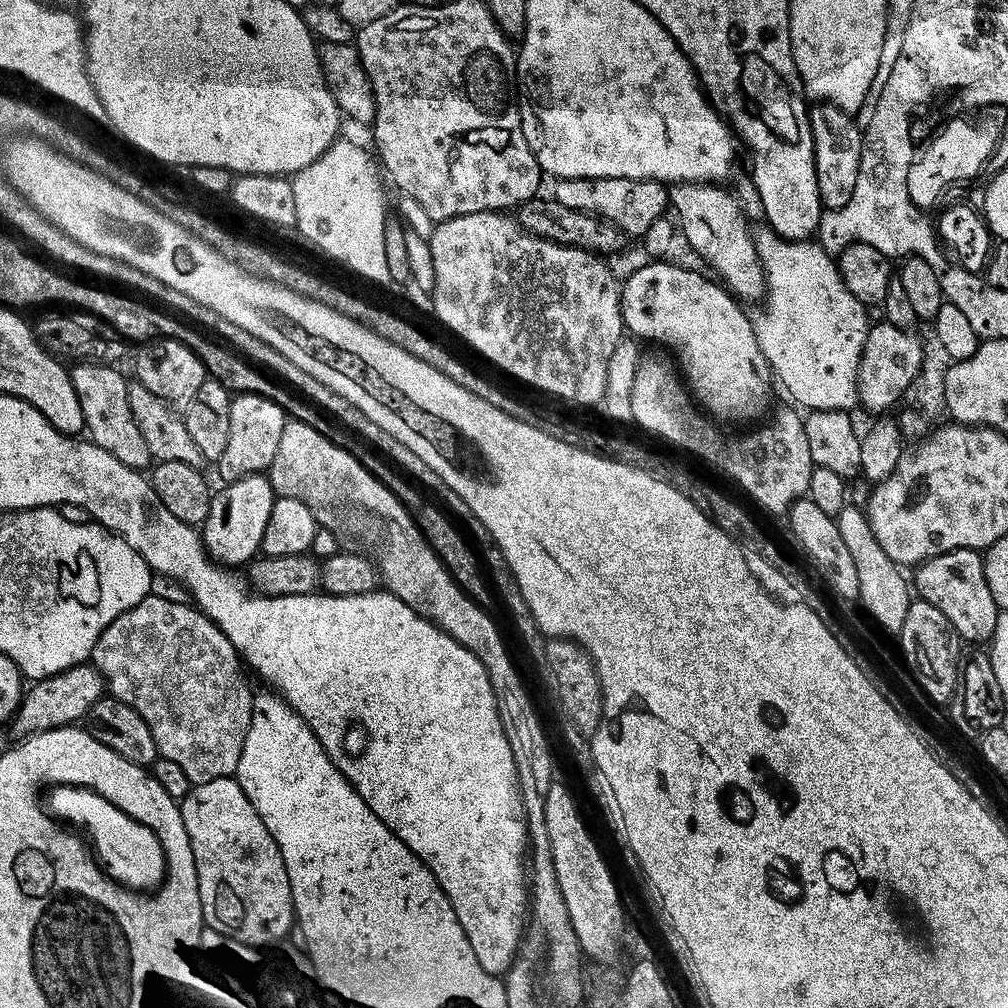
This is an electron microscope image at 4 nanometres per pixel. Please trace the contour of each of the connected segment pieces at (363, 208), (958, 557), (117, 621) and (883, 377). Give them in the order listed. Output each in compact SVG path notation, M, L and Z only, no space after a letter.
M337 138L318 159L310 162L310 166L295 173L291 177L295 227L330 259L345 264L350 271L376 284L388 284L383 245L384 188L370 152L369 156L367 150L359 148L354 141Z
M959 548L958 550L950 550L943 552L937 556L931 556L929 560L923 561L915 569L916 584L914 580L914 588L918 591L919 599L930 602L930 606L938 606L938 610L942 610L942 614L946 614L946 618L950 622L950 626L954 626L957 637L964 642L980 642L976 640L991 641L994 630L998 626L998 618L1002 609L994 602L994 594L990 594L990 586L986 586L986 574L984 573L984 557L977 549Z
M149 594L138 606L118 614L98 638L90 663L97 668L106 685L107 695L126 702L150 728L159 756L178 762L189 785L214 782L214 778L235 777L242 742L252 717L253 689L248 689L240 673L242 660L236 647L222 634L209 616L191 603L179 604L164 596Z
M887 322L873 323L868 330L868 337L862 350L862 358L858 366L858 378L856 379L856 398L859 407L865 408L873 414L884 414L887 408L892 408L897 403L901 403L904 391L913 381L918 368L922 364L923 346L919 335L911 336L913 333L907 328L899 328Z

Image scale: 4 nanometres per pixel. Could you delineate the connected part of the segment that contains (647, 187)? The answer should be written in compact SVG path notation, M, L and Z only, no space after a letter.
M566 178L557 179L556 185L550 192L551 199L562 202L562 206L570 206L570 210L582 210L595 216L601 216L603 220L609 220L618 230L624 232L625 237L642 238L646 230L650 230L650 225L658 218L669 211L668 188L661 184L659 180L639 180L638 178Z

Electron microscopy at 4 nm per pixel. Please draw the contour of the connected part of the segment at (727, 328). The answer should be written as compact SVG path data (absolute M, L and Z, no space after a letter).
M668 262L648 263L652 264L644 264L641 268L634 269L629 274L628 281L623 281L620 290L620 313L624 319L625 329L633 337L641 341L653 340L654 343L669 348L676 355L675 363L682 364L684 368L683 372L681 366L682 379L693 401L713 421L759 421L769 411L768 399L772 396L774 377L768 359L762 354L762 346L758 346L753 317L748 317L740 309L741 301L715 279L707 280L702 273L679 268L676 264L664 264Z

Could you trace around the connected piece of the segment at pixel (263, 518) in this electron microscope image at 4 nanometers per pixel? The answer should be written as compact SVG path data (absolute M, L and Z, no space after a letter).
M257 474L247 476L241 480L234 480L223 485L220 493L216 492L209 502L209 512L202 523L202 539L204 550L221 566L236 566L232 564L247 565L260 552L262 534L266 528L266 522L270 520L274 493L272 484L267 475Z

